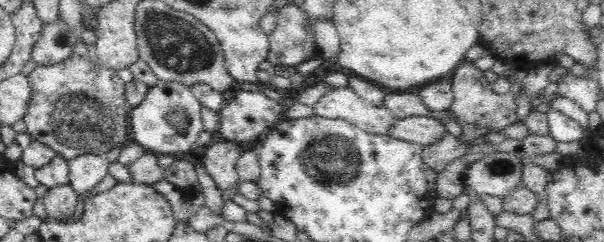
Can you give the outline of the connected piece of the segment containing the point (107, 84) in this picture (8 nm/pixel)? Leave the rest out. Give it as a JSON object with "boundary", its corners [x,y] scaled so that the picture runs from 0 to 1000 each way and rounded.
{"boundary":[[[134,157],[127,165],[119,227],[103,260],[84,273],[65,269],[50,310],[50,442],[40,479],[45,554],[55,583],[66,587],[91,620],[109,661],[123,661],[136,636],[174,640],[185,612],[205,603],[212,570],[212,463],[219,450],[207,397],[209,347],[195,318],[192,289],[169,277],[162,260],[157,190]]]}

